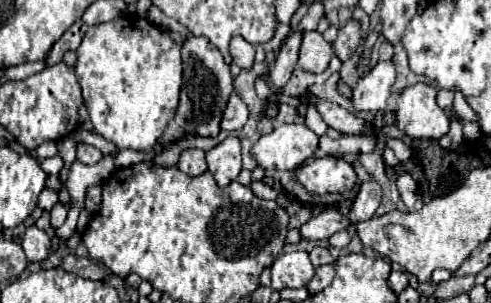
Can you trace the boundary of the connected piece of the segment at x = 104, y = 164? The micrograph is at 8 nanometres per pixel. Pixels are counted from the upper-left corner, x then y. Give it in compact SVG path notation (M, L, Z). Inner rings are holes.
M104 157L96 165L84 165L80 161L72 163L72 167L68 171L68 179L66 179L66 189L70 193L70 209L68 209L68 217L66 217L64 225L56 229L58 237L68 239L74 235L78 215L84 209L86 189L106 181L112 175L112 171L114 171L114 159L112 157Z

